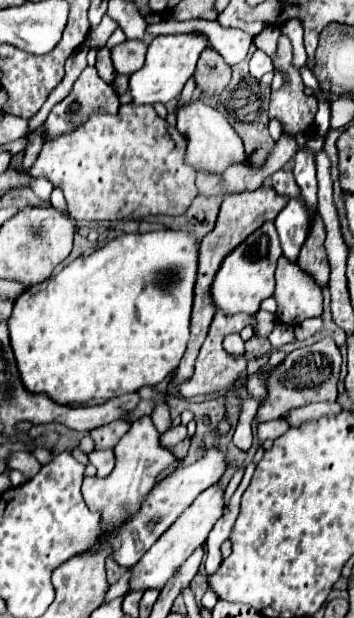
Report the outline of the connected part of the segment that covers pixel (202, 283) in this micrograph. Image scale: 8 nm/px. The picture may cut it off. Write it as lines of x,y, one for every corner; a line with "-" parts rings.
260,187
256,191
242,191
226,195
222,201
222,209
218,215
218,223
212,233
208,233
200,243
200,267
198,267
198,279
196,279
196,293
194,293
194,309
192,309
192,329
190,329
190,341
188,349
180,361
180,367
174,373
174,381
182,383
194,373
194,361
198,357
198,351
202,347
202,341
208,333
208,327
212,323
212,317
216,313
214,303
210,303
210,285
214,281
214,273
220,269
224,257
228,257
236,245
240,245
248,235
252,235
258,227
262,227
266,221
274,221
276,215
286,207
288,197
278,195
272,187

